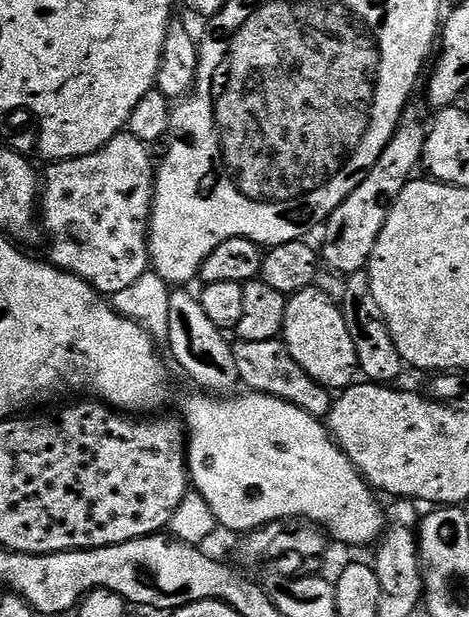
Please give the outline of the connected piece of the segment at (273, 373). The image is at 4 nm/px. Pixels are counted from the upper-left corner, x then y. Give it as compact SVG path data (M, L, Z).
M280 338L271 341L237 341L233 343L233 352L235 369L239 369L239 380L244 386L246 383L249 391L279 397L319 420L324 420L333 408L334 396L329 388L319 385L297 364Z

